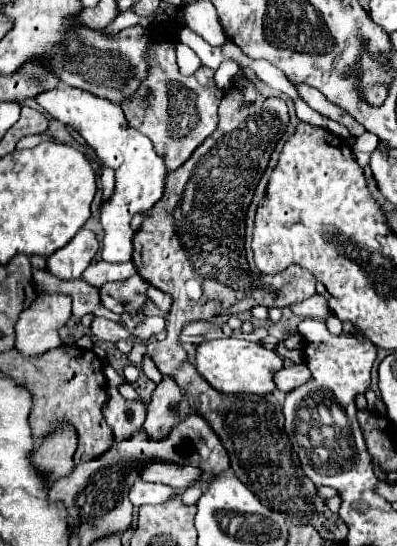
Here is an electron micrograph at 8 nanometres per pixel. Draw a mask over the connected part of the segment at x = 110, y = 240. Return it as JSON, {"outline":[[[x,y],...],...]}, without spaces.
{"outline":[[[59,86],[55,90],[47,90],[37,96],[37,102],[59,122],[69,124],[81,132],[85,142],[97,152],[97,156],[115,170],[115,190],[107,202],[99,208],[99,218],[103,226],[103,260],[107,262],[129,262],[133,254],[133,234],[131,234],[131,218],[137,212],[149,210],[163,194],[165,186],[165,162],[155,154],[151,140],[129,128],[123,112],[117,104],[99,98],[87,90]]]}

